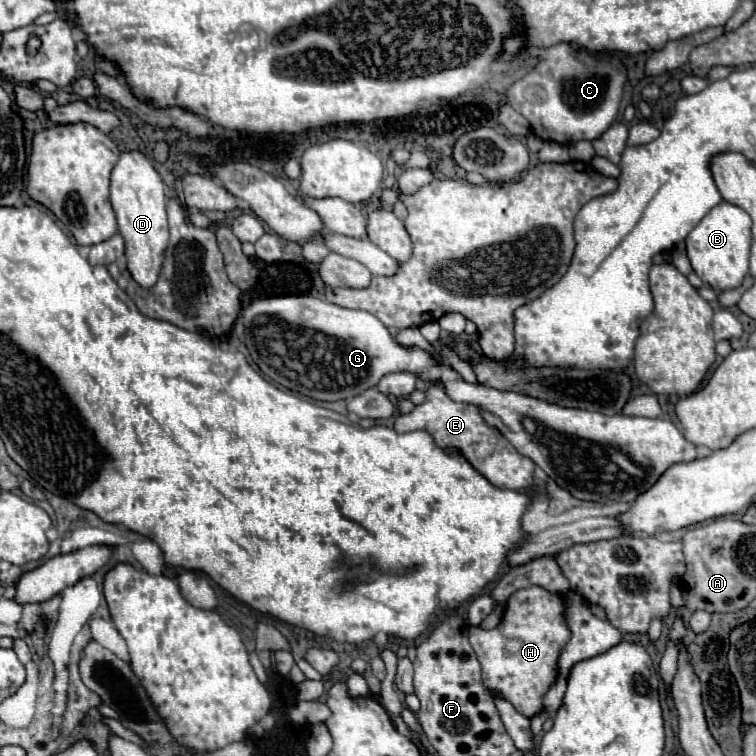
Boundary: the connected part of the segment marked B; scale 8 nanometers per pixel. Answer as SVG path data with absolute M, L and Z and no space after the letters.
M729 202L717 204L687 236L687 256L697 276L709 284L715 292L731 290L741 286L749 272L749 250L751 250L751 218L749 214Z

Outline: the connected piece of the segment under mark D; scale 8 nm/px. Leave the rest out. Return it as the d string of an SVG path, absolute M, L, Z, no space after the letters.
M123 152L111 172L111 206L119 222L119 234L125 240L127 272L141 288L151 288L157 282L169 230L165 212L165 184L153 164L141 152Z

